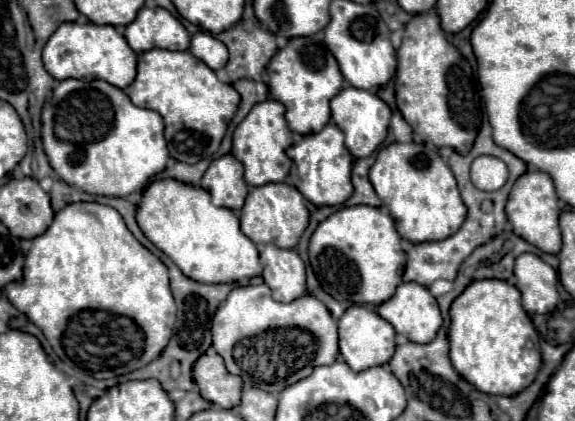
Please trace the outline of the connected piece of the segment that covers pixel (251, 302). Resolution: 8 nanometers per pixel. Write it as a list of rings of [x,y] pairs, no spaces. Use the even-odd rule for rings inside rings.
[[[267,285],[235,287],[219,305],[211,321],[211,335],[229,373],[239,375],[245,387],[279,395],[285,387],[309,377],[315,367],[331,365],[339,357],[337,321],[313,295],[303,295],[291,303],[273,301],[269,295]]]

